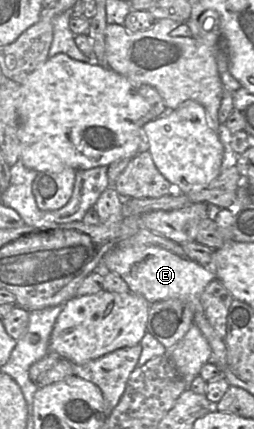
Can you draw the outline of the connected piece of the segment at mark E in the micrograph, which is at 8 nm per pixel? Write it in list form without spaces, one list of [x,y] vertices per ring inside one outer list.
[[[155,246],[113,248],[103,257],[102,263],[104,272],[108,270],[118,274],[127,283],[131,292],[139,294],[149,304],[168,299],[183,299],[191,303],[194,324],[200,329],[212,349],[210,362],[213,362],[220,369],[228,368],[225,341],[209,323],[201,303],[203,291],[215,279],[212,270],[208,270],[186,257]]]

